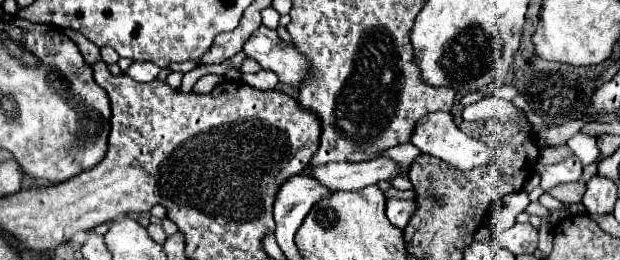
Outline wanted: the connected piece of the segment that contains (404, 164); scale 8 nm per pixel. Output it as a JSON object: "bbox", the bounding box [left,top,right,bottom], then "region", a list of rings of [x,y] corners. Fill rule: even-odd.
{"bbox":[382,144,422,174],"region":[[[402,144],[402,146],[396,146],[396,148],[390,148],[390,152],[384,152],[382,158],[388,158],[396,164],[396,168],[406,174],[410,170],[410,166],[414,164],[414,160],[422,154],[420,148],[416,148],[414,144]]]}

